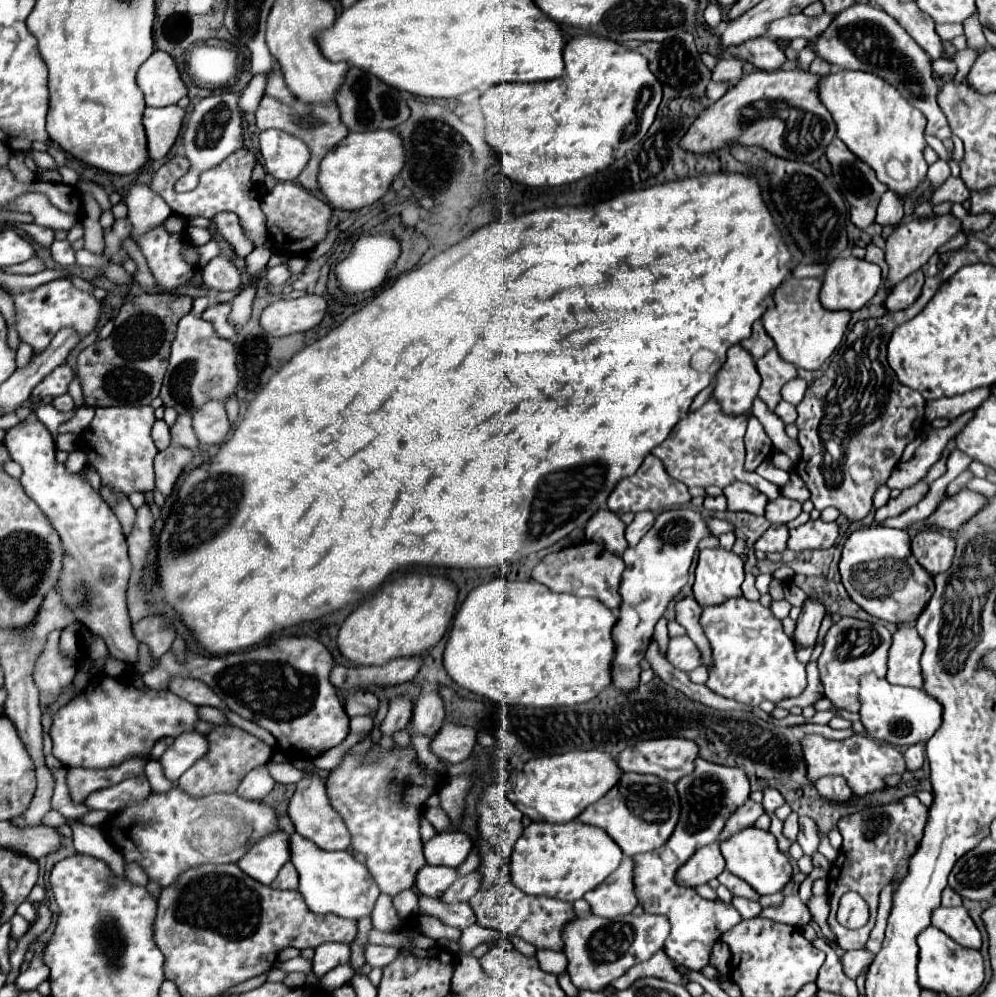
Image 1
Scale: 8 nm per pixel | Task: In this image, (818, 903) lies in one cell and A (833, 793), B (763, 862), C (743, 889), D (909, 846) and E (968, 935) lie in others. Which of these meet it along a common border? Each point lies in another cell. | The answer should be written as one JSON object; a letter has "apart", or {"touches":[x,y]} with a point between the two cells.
{"A":"apart","B":"apart","C":"apart","D":{"touches":[828,921]},"E":"apart"}

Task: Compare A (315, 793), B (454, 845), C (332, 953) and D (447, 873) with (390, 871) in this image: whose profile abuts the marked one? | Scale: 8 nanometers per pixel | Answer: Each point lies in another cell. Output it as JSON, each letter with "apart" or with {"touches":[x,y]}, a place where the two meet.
{"A":{"touches":[338,814]},"B":{"touches":[423,855]},"C":"apart","D":{"touches":[416,873]}}

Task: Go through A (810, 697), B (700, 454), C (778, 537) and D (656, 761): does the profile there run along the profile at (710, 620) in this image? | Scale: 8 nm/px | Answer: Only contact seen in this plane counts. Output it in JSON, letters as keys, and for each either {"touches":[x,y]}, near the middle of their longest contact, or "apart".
{"A":{"touches":[802,692]},"B":"apart","C":"apart","D":"apart"}

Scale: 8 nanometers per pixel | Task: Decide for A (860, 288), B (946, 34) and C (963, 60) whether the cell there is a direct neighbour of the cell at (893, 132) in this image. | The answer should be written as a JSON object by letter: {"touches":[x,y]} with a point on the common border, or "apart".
{"A":"apart","B":"apart","C":"apart"}

